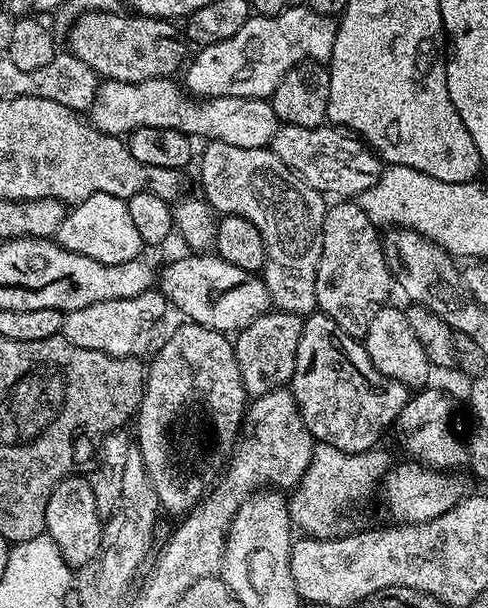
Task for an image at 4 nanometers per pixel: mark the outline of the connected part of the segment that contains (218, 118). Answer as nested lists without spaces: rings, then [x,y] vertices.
[[[172,78],[147,80],[137,84],[104,80],[90,109],[90,123],[98,130],[111,136],[123,137],[125,134],[131,134],[136,128],[173,128],[179,132],[187,132],[193,138],[204,136],[205,141],[230,142],[230,146],[242,146],[246,150],[268,148],[278,127],[276,115],[267,99],[259,100],[253,96],[223,96],[213,100],[200,99],[186,94],[185,89]]]

